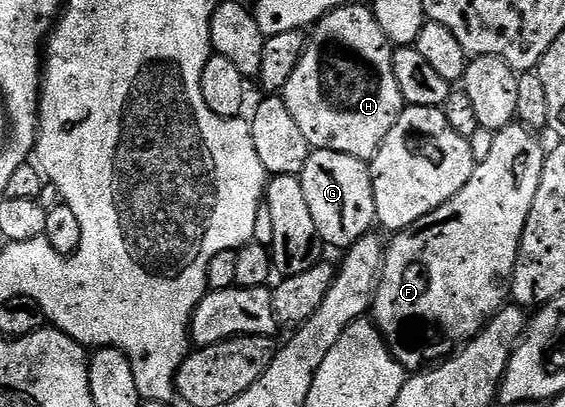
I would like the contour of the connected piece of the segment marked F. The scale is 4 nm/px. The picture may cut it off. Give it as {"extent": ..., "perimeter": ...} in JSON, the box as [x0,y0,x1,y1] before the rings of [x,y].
{"extent":[371,122,547,370],"perimeter":[[[520,122],[511,123],[503,131],[496,133],[491,142],[491,154],[488,158],[476,161],[473,176],[467,182],[467,186],[463,186],[463,190],[459,190],[459,194],[455,194],[455,198],[443,202],[443,206],[439,206],[431,214],[419,218],[419,222],[415,222],[411,227],[396,233],[388,241],[385,249],[385,263],[381,265],[381,278],[377,282],[377,293],[373,296],[371,319],[380,329],[381,336],[386,340],[393,356],[400,361],[406,370],[424,370],[440,364],[442,360],[454,355],[458,346],[472,340],[496,316],[500,308],[506,307],[507,301],[510,299],[509,286],[513,283],[513,271],[517,261],[517,251],[521,245],[521,235],[527,226],[527,218],[531,214],[535,194],[539,194],[539,182],[543,178],[543,170],[545,169],[547,148],[546,145],[543,146],[537,141],[537,136],[536,131],[526,128]]]}

